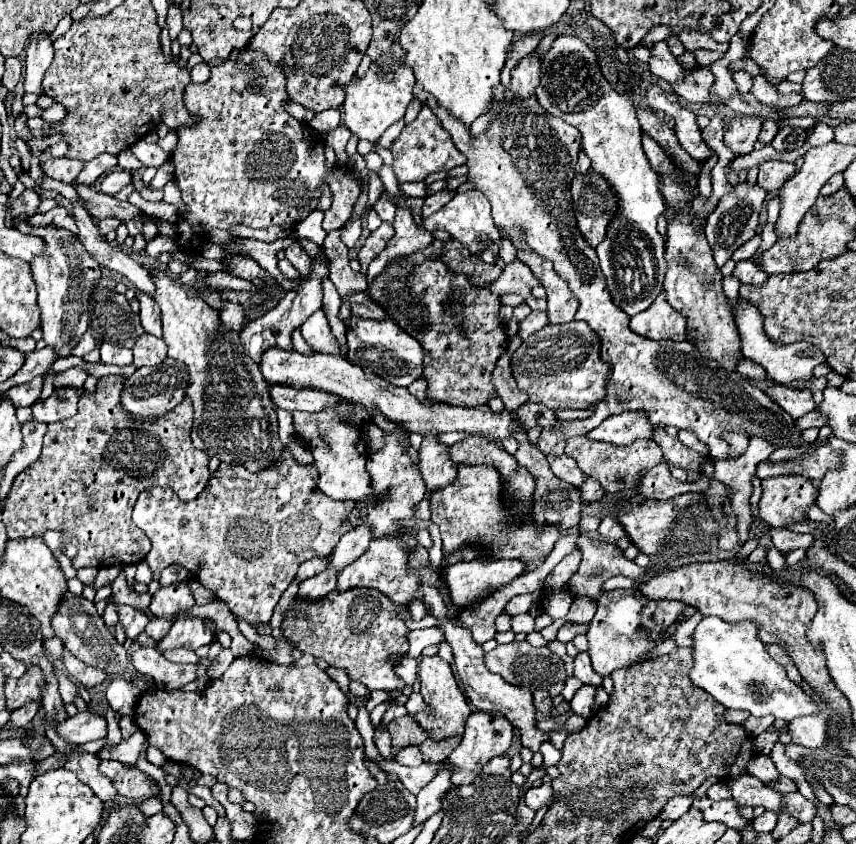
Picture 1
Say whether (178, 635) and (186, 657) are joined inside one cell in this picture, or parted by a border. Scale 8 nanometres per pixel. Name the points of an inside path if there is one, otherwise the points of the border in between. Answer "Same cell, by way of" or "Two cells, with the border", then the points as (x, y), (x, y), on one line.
Two cells, with the border (163, 654), (165, 654), (165, 652), (169, 652), (171, 650), (176, 649), (187, 649), (190, 651), (195, 651)

